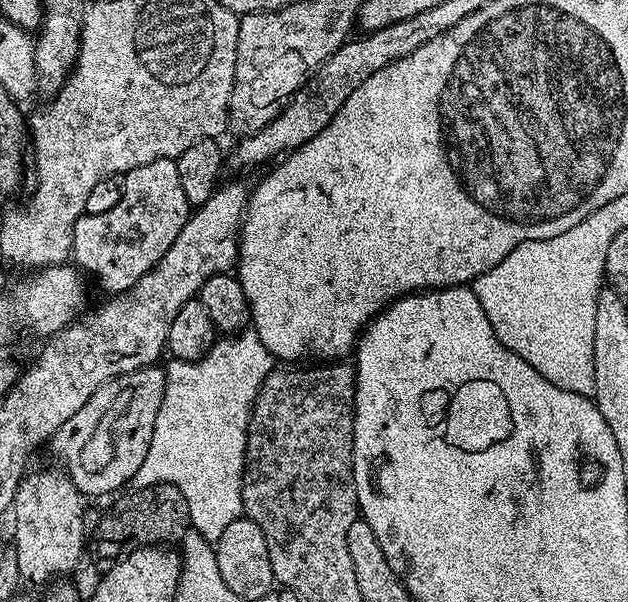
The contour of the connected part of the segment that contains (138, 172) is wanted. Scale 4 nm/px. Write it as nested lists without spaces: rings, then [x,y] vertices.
[[[158,159],[129,169],[122,176],[121,186],[121,201],[117,201],[113,209],[96,215],[85,213],[73,229],[74,266],[88,276],[91,274],[101,290],[111,291],[107,293],[122,293],[137,285],[137,281],[169,253],[169,245],[177,241],[177,233],[181,233],[193,210],[185,197],[185,189],[181,189],[174,159]]]

